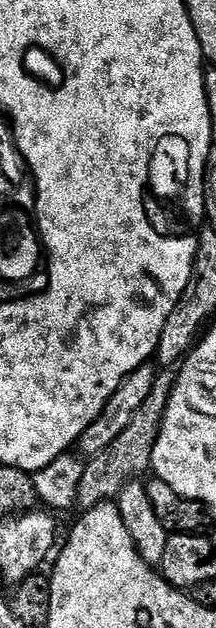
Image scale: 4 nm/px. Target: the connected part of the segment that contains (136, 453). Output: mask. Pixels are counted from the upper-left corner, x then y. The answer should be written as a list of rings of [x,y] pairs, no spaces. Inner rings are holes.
[[[158,371],[157,381],[151,394],[147,394],[143,406],[139,406],[139,411],[132,416],[130,424],[123,429],[123,434],[119,434],[119,438],[115,438],[115,442],[111,442],[111,446],[107,446],[107,450],[99,450],[99,454],[88,457],[77,496],[77,504],[82,509],[94,508],[96,504],[116,501],[128,483],[144,477],[144,472],[150,471],[155,442],[159,438],[159,430],[163,422],[163,414],[167,410],[167,402],[171,402],[171,394],[176,384],[176,371]]]

